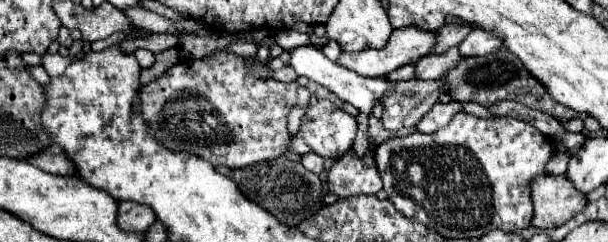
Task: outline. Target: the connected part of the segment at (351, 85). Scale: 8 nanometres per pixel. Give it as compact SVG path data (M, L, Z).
M305 45L305 47L295 47L295 49L289 49L289 67L297 73L297 75L305 75L309 81L313 83L319 83L323 87L327 87L329 91L333 91L341 101L347 101L351 103L353 107L357 107L359 111L371 115L371 109L375 105L377 99L383 99L387 89L389 89L389 81L385 79L369 79L369 77L361 77L341 65L337 65L335 61L327 59L323 55L321 49L313 47L313 45Z

